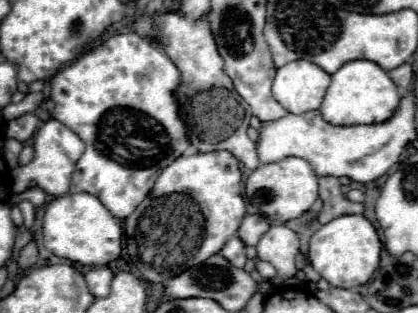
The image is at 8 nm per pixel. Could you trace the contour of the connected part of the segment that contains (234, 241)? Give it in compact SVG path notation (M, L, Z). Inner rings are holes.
M235 235L235 237L231 237L231 239L225 243L225 247L221 249L221 255L223 255L227 261L231 261L235 267L243 267L245 261L247 261L247 257L245 257L245 243Z

